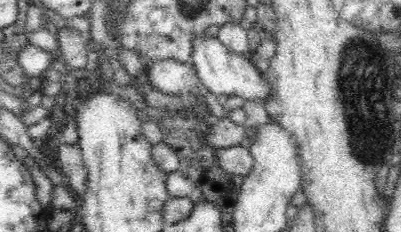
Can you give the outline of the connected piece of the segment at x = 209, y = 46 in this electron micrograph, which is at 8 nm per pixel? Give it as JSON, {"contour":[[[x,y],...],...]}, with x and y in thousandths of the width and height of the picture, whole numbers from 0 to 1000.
{"contour":[[[509,134],[486,142],[486,159],[476,168],[474,263],[504,366],[541,414],[551,401],[596,409],[608,427],[641,427],[641,435],[656,440],[656,427],[666,427],[666,409],[676,401],[676,371],[671,371],[661,319],[641,302],[613,237],[576,220],[546,177],[544,159],[516,151]]]}

